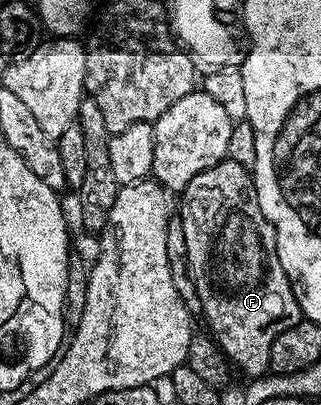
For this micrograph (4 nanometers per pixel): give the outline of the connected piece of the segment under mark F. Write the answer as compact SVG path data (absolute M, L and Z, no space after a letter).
M221 160L203 170L203 174L195 174L180 200L179 219L187 246L189 270L193 273L195 290L201 303L200 315L205 316L209 323L208 331L236 371L238 368L245 378L264 376L269 372L271 342L275 342L283 330L295 326L295 322L303 317L293 293L293 284L283 270L283 262L279 262L275 230L259 206L252 171L239 166L239 162L234 160Z

